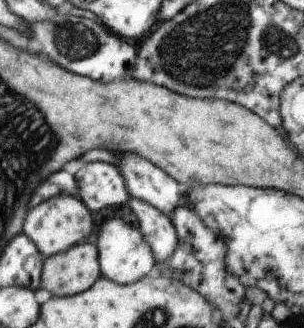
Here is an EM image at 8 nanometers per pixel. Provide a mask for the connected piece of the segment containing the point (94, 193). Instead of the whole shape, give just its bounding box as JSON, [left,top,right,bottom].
[74,162,129,213]

